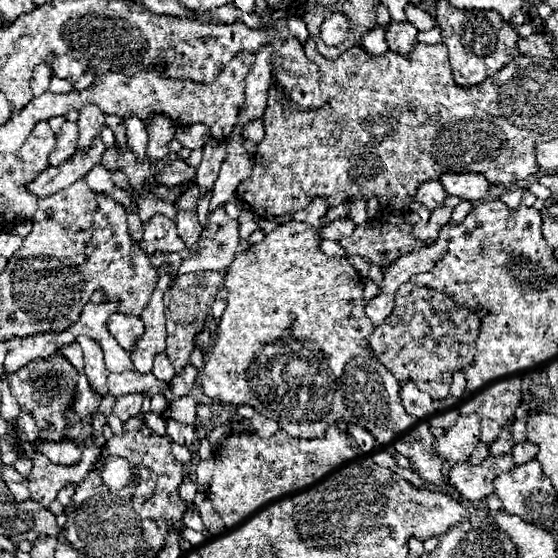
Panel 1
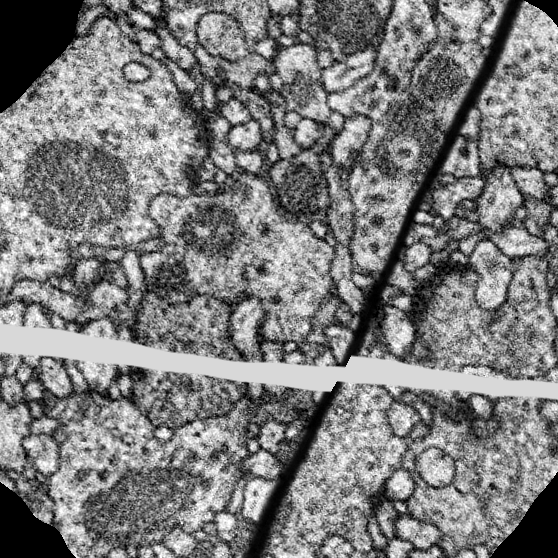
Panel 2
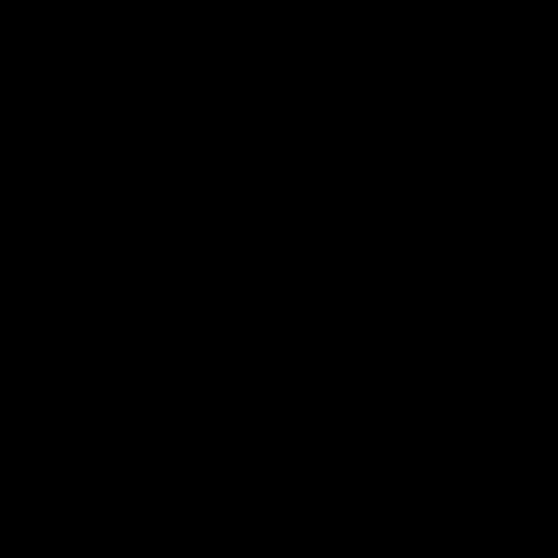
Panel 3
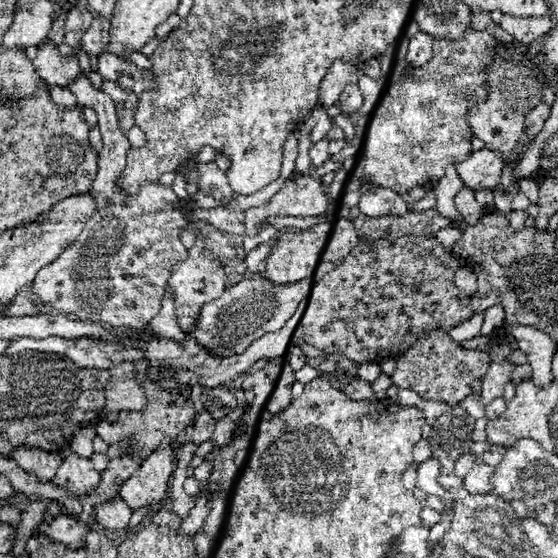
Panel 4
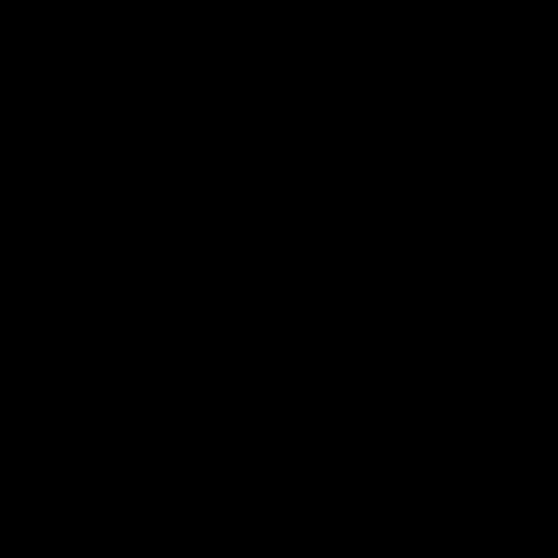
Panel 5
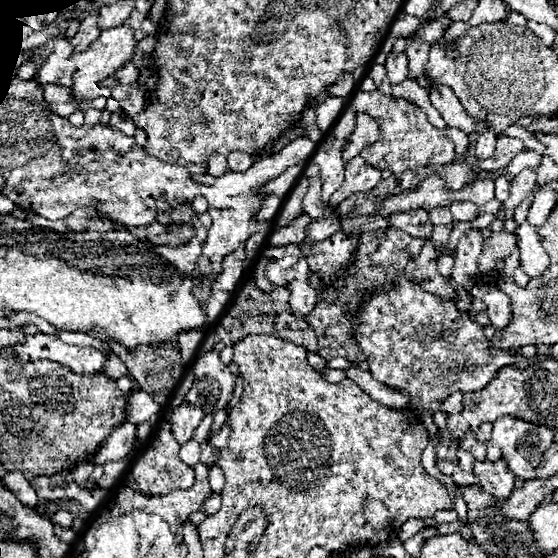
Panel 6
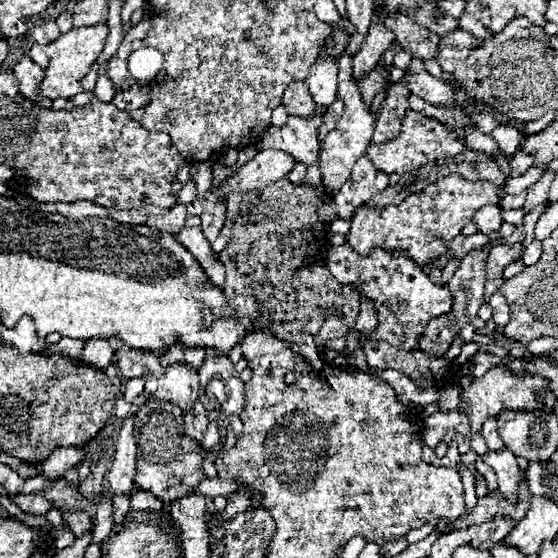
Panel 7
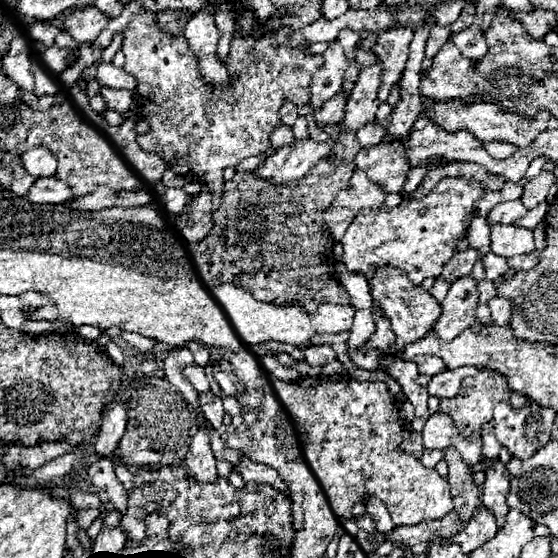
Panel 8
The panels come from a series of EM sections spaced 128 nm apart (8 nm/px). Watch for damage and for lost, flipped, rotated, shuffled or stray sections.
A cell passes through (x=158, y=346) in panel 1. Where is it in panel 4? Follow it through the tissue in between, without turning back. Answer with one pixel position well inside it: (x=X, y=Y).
(x=124, y=394)

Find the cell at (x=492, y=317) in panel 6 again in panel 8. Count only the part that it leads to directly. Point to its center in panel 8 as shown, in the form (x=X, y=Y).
(x=500, y=306)

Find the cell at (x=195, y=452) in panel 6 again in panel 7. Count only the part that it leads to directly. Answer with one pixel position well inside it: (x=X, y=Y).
(x=213, y=433)

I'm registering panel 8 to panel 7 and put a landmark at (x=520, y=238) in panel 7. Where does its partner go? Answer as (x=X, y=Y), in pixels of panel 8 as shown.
(x=523, y=245)

